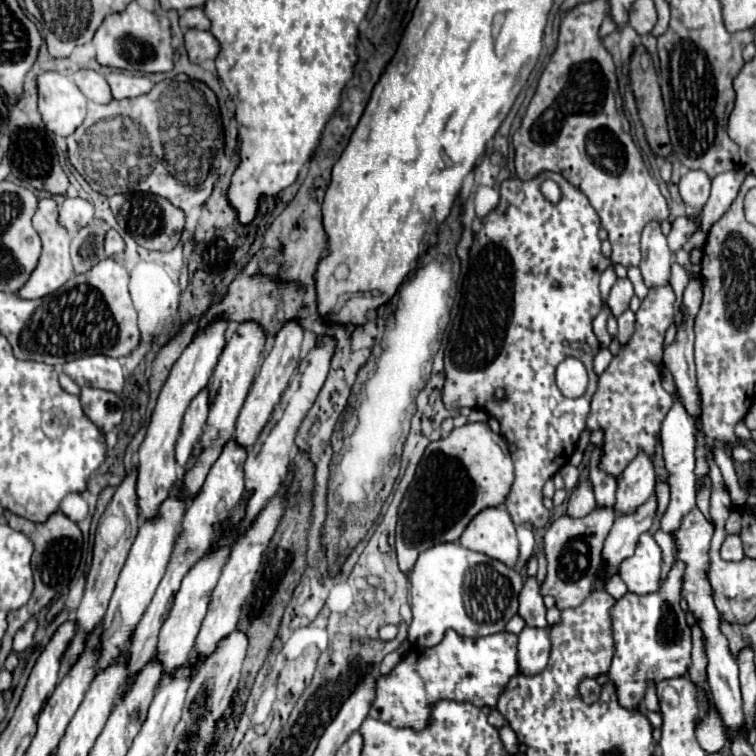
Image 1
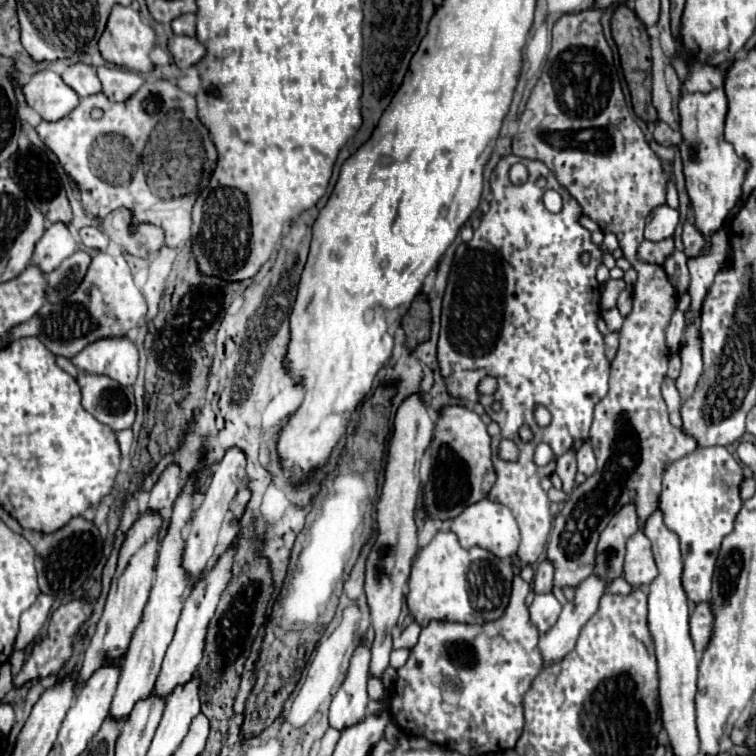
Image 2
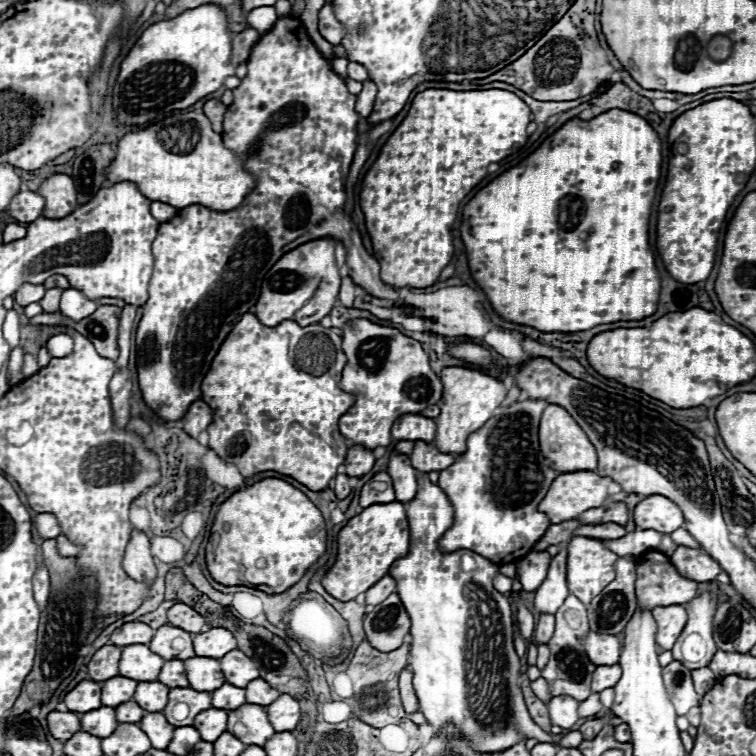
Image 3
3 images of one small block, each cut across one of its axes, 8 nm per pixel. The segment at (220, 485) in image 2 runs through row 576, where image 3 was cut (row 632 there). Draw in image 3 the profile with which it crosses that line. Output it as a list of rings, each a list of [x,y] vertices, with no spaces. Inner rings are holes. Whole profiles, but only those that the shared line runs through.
[[[180,602],[174,604],[166,614],[168,614],[168,624],[184,628],[190,634],[202,632],[202,628],[206,624],[204,618],[194,608],[188,608],[186,604],[180,604]]]

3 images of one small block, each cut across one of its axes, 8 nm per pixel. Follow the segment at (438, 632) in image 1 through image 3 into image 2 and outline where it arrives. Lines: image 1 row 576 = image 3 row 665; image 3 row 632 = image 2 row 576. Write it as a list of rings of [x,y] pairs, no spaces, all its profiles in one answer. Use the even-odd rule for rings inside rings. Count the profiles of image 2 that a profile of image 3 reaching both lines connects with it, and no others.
[[[438,532],[432,542],[418,552],[412,564],[406,604],[422,628],[428,626],[430,620],[484,624],[498,620],[504,614],[510,598],[512,576],[512,566],[506,560],[500,560],[478,546],[472,550],[462,548],[454,532]]]

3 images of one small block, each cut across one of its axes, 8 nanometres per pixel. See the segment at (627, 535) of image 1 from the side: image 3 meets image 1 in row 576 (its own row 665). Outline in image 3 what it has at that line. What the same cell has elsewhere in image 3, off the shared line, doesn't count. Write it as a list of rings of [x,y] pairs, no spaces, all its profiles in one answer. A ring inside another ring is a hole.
[[[588,632],[582,640],[584,650],[592,664],[596,666],[610,666],[616,664],[620,658],[620,640],[616,636],[600,636],[598,632]]]

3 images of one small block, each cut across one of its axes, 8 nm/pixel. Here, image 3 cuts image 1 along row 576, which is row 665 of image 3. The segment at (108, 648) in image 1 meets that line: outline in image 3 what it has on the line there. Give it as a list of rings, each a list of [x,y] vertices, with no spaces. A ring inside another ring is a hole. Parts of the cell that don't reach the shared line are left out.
[[[130,644],[122,648],[120,676],[126,676],[138,682],[150,682],[150,680],[156,680],[162,664],[164,664],[164,658],[150,652],[146,644]]]

